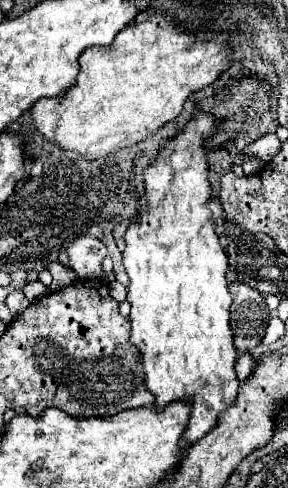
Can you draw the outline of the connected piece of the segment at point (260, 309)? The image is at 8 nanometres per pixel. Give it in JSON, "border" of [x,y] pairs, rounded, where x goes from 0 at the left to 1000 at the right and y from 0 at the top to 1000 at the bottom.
{"border":[[[802,578],[802,672],[816,684],[816,709],[830,721],[885,713],[920,689],[920,672],[941,656],[941,635],[906,598],[837,578]]]}

